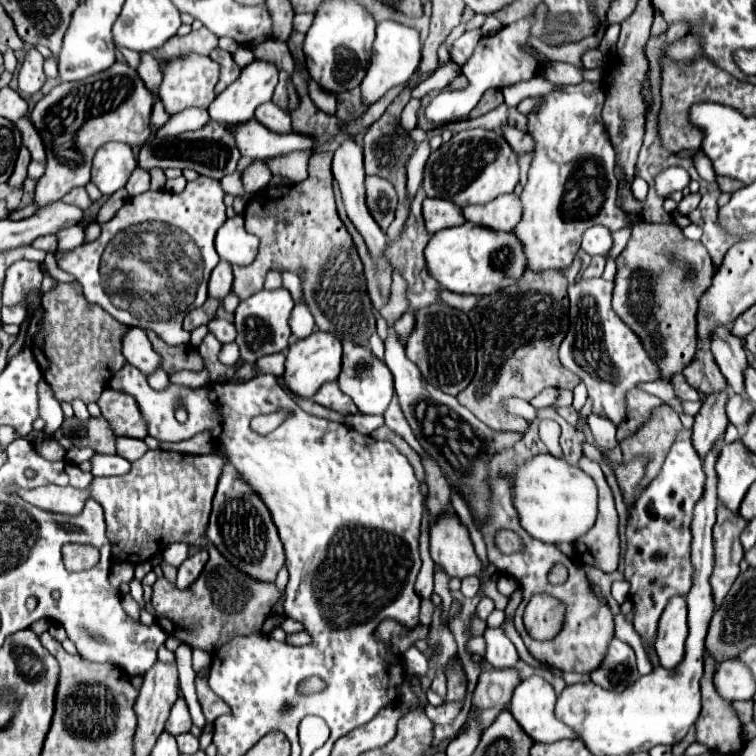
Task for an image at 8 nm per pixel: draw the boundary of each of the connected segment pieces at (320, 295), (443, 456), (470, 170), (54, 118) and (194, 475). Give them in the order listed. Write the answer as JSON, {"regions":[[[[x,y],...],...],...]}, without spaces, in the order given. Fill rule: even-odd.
{"regions":[[[[312,154],[308,178],[290,186],[266,186],[246,204],[246,230],[260,238],[260,250],[250,266],[234,268],[232,292],[246,300],[264,286],[268,270],[304,272],[304,298],[316,320],[318,330],[332,332],[340,340],[366,344],[376,330],[374,310],[366,292],[362,262],[356,254],[350,234],[336,214],[332,192],[332,154]],[[348,310],[348,314],[346,314]],[[348,316],[348,328],[346,328]]],[[[394,326],[388,328],[384,346],[386,346],[384,362],[388,364],[388,368],[394,376],[394,388],[398,394],[400,410],[404,412],[404,418],[408,420],[414,436],[424,446],[424,450],[438,462],[438,466],[446,472],[448,480],[462,492],[466,502],[476,508],[478,516],[484,516],[486,504],[488,504],[486,462],[490,460],[490,456],[496,450],[518,442],[522,434],[490,430],[470,410],[460,406],[454,396],[448,396],[442,390],[430,386],[422,378],[416,364],[412,360],[408,360],[406,352],[404,352],[404,342],[400,342],[400,336],[396,334]]],[[[482,128],[454,134],[436,152],[430,154],[424,168],[424,190],[430,198],[444,198],[460,208],[468,204],[486,204],[500,194],[514,192],[520,182],[518,154],[498,134]]],[[[116,62],[106,72],[80,82],[62,82],[52,88],[30,112],[46,148],[46,174],[36,184],[34,204],[38,208],[58,202],[76,186],[86,186],[94,154],[106,142],[142,146],[150,138],[150,114],[156,96],[144,88],[138,72],[126,62]]],[[[148,450],[140,460],[132,462],[132,470],[124,476],[94,478],[88,494],[104,508],[106,518],[106,536],[112,542],[112,556],[124,562],[146,562],[152,554],[162,552],[172,542],[188,542],[190,546],[204,548],[208,544],[206,526],[212,506],[212,496],[216,490],[218,476],[222,472],[224,460],[216,454],[194,456],[166,450]]]]}

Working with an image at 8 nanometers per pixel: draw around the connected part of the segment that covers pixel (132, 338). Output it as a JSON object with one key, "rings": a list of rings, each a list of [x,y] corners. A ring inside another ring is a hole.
{"rings":[[[130,328],[126,332],[122,354],[126,356],[128,364],[136,366],[144,376],[150,376],[158,368],[162,368],[162,356],[152,348],[142,328]]]}

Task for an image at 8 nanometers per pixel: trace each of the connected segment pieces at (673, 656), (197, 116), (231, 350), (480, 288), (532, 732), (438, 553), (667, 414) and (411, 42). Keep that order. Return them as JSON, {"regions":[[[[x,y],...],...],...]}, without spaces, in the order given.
{"regions":[[[[674,596],[658,624],[658,638],[656,638],[656,654],[660,664],[668,670],[676,668],[684,660],[686,652],[686,638],[688,638],[688,620],[686,620],[686,600]]],[[[192,106],[192,108],[186,108],[178,114],[174,114],[160,130],[158,130],[158,138],[162,136],[176,136],[176,134],[182,134],[184,130],[196,130],[198,126],[204,126],[206,122],[210,120],[208,112],[204,108],[198,108],[198,106]]],[[[234,342],[222,346],[222,350],[220,350],[220,360],[224,360],[224,364],[228,364],[228,366],[230,366],[230,364],[236,364],[238,358],[240,358],[240,348],[238,348]]],[[[472,222],[432,234],[426,246],[426,264],[428,272],[442,288],[474,296],[486,296],[500,288],[508,288],[528,270],[524,244],[520,244],[520,238],[516,238],[514,232],[496,232]]],[[[530,676],[514,688],[514,694],[512,694],[512,700],[510,700],[510,712],[534,742],[550,744],[550,742],[556,742],[556,740],[562,740],[562,738],[580,740],[580,736],[576,736],[568,726],[564,726],[560,720],[556,720],[554,704],[556,704],[556,692],[554,692],[552,684],[546,682],[542,676]]],[[[444,514],[430,528],[430,554],[438,568],[450,578],[480,576],[482,562],[474,552],[466,526],[462,526],[456,514]]],[[[662,402],[656,412],[652,412],[652,420],[644,422],[632,436],[624,438],[620,442],[620,448],[624,450],[624,460],[628,462],[636,454],[642,454],[650,458],[646,476],[642,480],[642,488],[654,480],[654,476],[660,472],[664,464],[664,456],[668,454],[668,448],[676,440],[678,432],[682,430],[682,422],[676,416],[676,412]]],[[[382,20],[376,28],[376,40],[374,40],[374,46],[372,46],[370,68],[368,68],[362,84],[360,84],[362,100],[366,104],[374,104],[392,86],[406,82],[420,64],[420,48],[422,48],[420,36],[414,28],[408,28],[408,26],[394,22],[394,20]]]]}

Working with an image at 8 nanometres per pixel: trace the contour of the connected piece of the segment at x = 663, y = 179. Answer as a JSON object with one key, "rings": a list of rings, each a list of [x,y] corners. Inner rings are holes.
{"rings":[[[670,166],[656,176],[656,194],[668,198],[676,190],[684,190],[690,182],[690,174],[680,166]]]}

